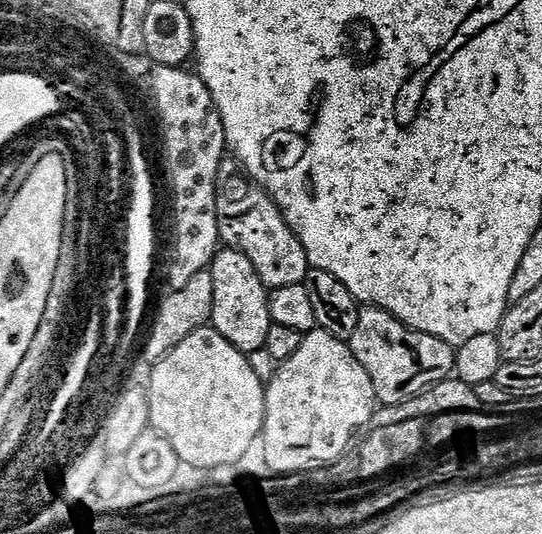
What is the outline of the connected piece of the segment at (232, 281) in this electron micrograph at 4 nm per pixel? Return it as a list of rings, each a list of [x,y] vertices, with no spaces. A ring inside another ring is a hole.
[[[220,248],[211,260],[209,272],[213,279],[213,307],[211,308],[210,324],[233,347],[250,354],[263,348],[269,335],[271,316],[267,302],[269,290],[261,283],[253,263],[241,251]]]

